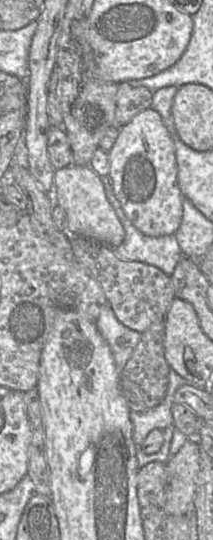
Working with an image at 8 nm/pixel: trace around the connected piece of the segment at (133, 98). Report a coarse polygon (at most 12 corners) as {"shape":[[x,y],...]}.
{"shape":[[117,84],[117,128],[152,106],[153,92]]}

